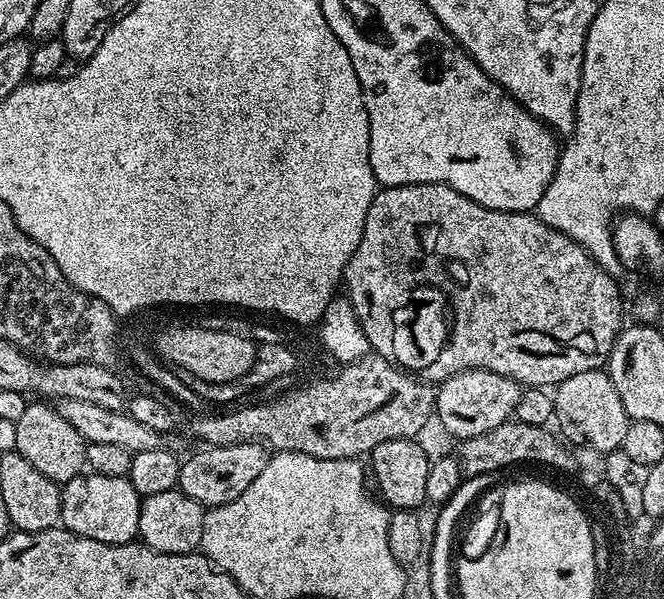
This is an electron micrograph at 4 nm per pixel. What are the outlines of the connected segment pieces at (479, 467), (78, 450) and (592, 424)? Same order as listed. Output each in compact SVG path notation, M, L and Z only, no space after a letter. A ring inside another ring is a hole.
M517 418L507 420L502 426L494 426L494 430L486 430L486 434L478 434L469 440L459 441L458 459L460 470L465 477L499 473L500 468L508 468L511 464L539 464L545 466L552 461L553 465L569 465L568 454L563 450L564 442L554 441L544 434L544 426L527 425Z
M26 403L25 409L22 410L22 416L15 421L17 424L17 446L15 451L20 452L22 458L26 458L26 462L30 462L30 466L34 466L34 470L39 470L42 474L46 474L46 478L50 478L55 484L63 486L85 471L84 449L86 442L82 438L82 434L78 434L78 430L74 430L74 426L70 426L70 422L66 422L66 418L62 418L59 410L53 405L52 408L48 405L51 403L38 403L42 404Z
M607 371L583 372L566 378L555 385L554 399L555 423L560 423L559 431L573 445L593 447L601 454L620 448L622 438L626 438L630 421L626 406L622 406L622 398L618 398L618 390L614 390L614 382L609 378Z

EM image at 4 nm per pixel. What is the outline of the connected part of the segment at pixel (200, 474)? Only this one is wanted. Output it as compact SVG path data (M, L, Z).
M254 440L242 441L238 445L218 445L201 447L201 452L193 454L180 465L179 491L194 498L205 509L217 508L226 502L234 502L258 478L261 470L268 465L269 449Z

